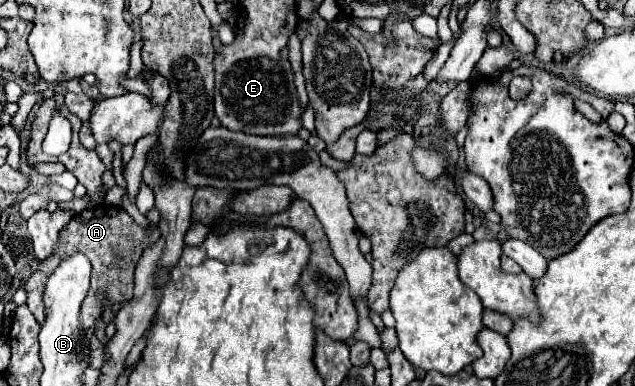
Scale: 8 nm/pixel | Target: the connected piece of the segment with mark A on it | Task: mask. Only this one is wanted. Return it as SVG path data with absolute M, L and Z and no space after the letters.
M102 204L102 206L96 206L96 208L90 208L90 210L76 214L70 220L70 224L66 226L66 230L62 232L62 242L58 246L58 252L52 254L50 258L42 260L38 264L38 270L32 272L32 276L24 284L24 290L28 294L26 304L28 304L30 312L36 316L38 324L44 324L46 306L42 302L42 294L44 294L44 286L46 286L50 274L60 264L60 260L68 258L68 254L82 252L92 264L92 280L90 280L90 290L82 302L82 308L80 308L80 324L84 328L84 332L90 330L94 326L94 320L102 314L102 308L100 308L96 296L100 292L108 292L112 304L114 302L128 302L132 298L136 262L140 260L144 248L152 246L158 238L160 238L160 228L156 224L148 224L148 228L142 228L132 220L132 216L128 216L126 210L116 208L116 206Z

